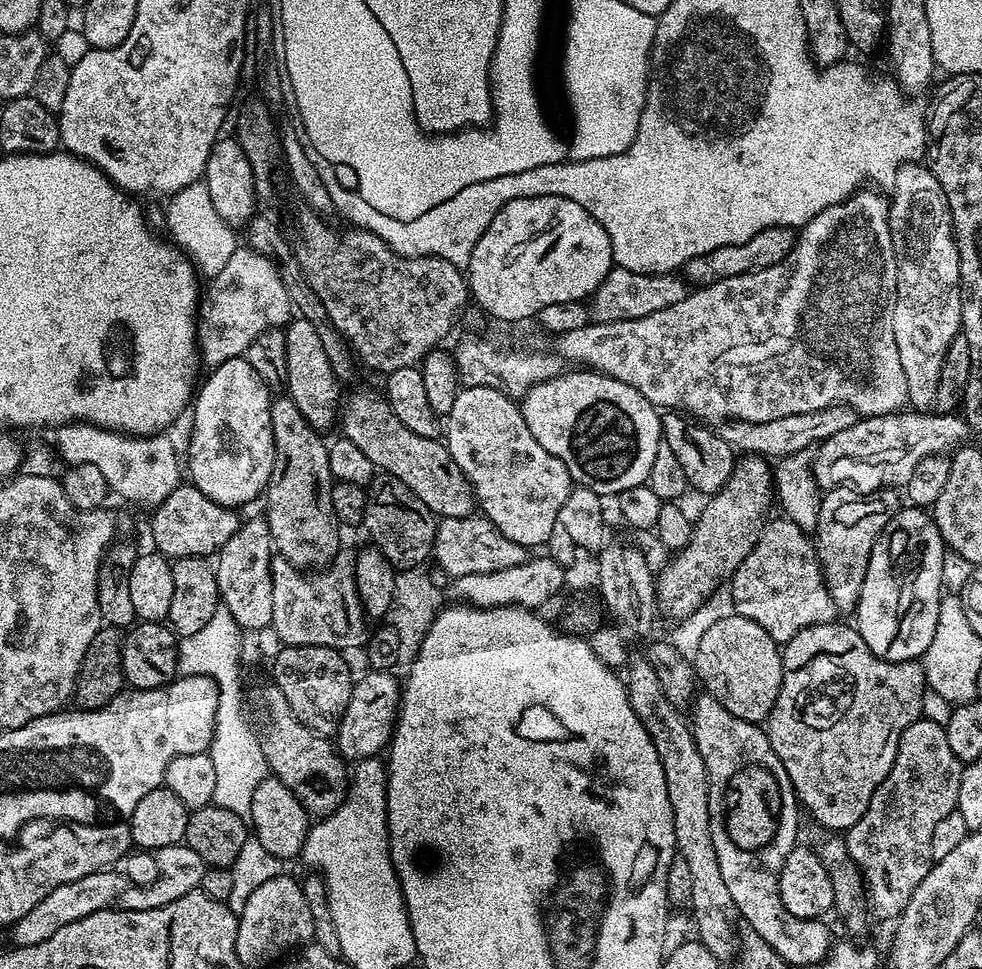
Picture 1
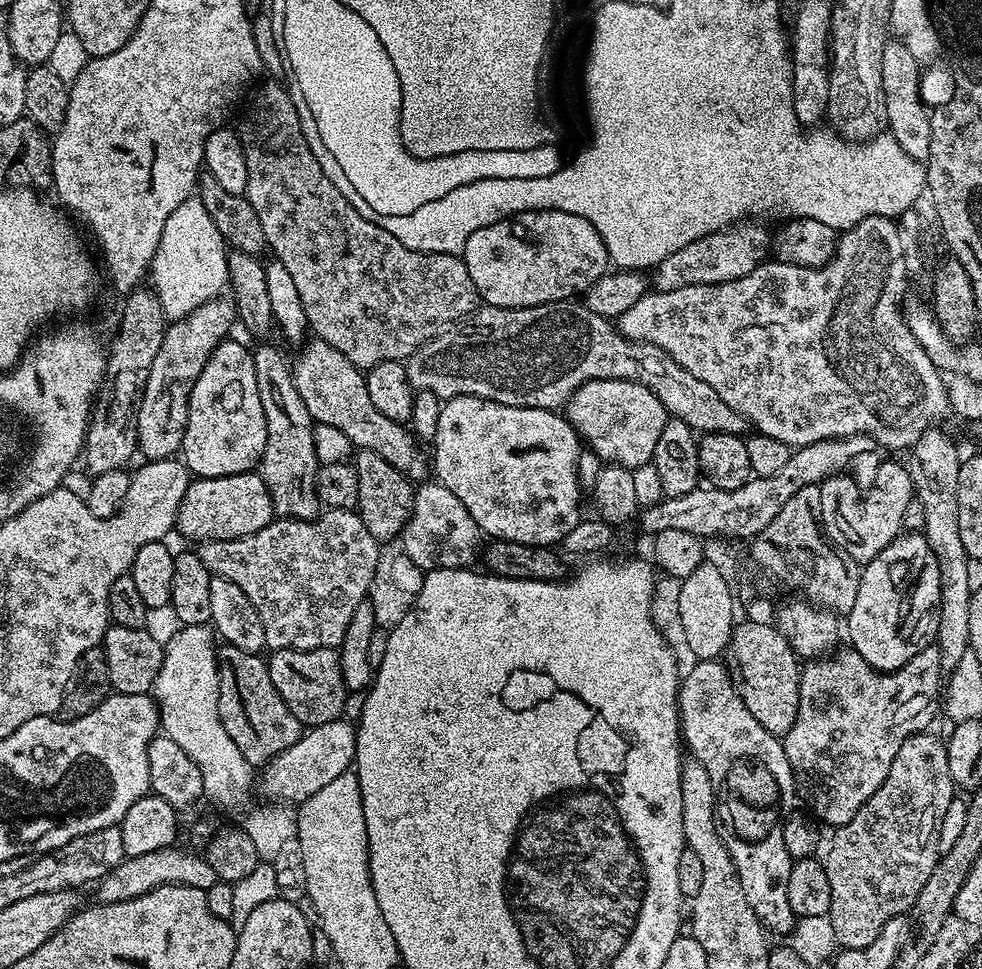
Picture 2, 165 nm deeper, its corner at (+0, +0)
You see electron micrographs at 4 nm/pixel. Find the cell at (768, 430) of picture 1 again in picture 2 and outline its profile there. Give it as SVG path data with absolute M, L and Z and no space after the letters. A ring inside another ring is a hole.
M559 300L556 304L543 304L542 306L530 306L529 308L477 307L472 315L466 316L462 320L457 320L455 324L445 328L443 332L438 333L434 339L427 340L417 352L412 353L412 355L408 357L406 367L408 370L408 381L412 383L413 389L430 390L435 396L439 396L441 401L453 400L456 396L477 396L478 398L493 400L502 406L560 410L567 405L571 396L586 382L590 382L591 380L629 380L635 384L646 386L646 390L650 390L650 394L654 394L654 398L658 398L658 402L662 402L662 406L668 412L671 419L686 422L697 433L711 434L713 432L721 432L722 434L734 434L735 436L743 437L750 428L747 418L742 414L738 414L738 410L726 406L726 402L722 402L722 398L718 398L718 394L714 394L714 390L710 390L710 386L706 382L702 382L702 378L694 378L694 374L690 374L686 369L680 368L678 364L671 360L669 356L666 356L664 351L658 346L647 344L641 340L627 340L626 337L620 333L619 327L617 327L613 321L602 318L598 314L594 314L582 302Z

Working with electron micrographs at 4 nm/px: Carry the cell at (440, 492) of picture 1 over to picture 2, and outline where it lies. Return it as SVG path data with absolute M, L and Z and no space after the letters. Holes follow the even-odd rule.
M319 338L310 340L303 345L300 357L296 361L293 359L290 365L294 386L298 386L298 394L302 394L302 402L306 402L306 410L310 410L313 421L335 426L357 449L374 450L374 454L382 454L390 466L403 472L409 480L423 481L429 475L430 464L425 453L424 456L420 453L417 437L405 425L386 418L386 414L374 406L365 373L352 364L342 350L334 350L334 346Z

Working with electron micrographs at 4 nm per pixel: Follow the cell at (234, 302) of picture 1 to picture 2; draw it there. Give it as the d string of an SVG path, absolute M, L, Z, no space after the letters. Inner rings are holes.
M224 299L206 301L188 316L167 325L162 346L150 367L150 376L146 379L136 414L136 443L139 455L144 455L145 461L166 460L181 451L186 434L188 395L192 392L192 383L196 381L198 374L202 374L213 350L231 333L228 331L237 319L233 301Z

